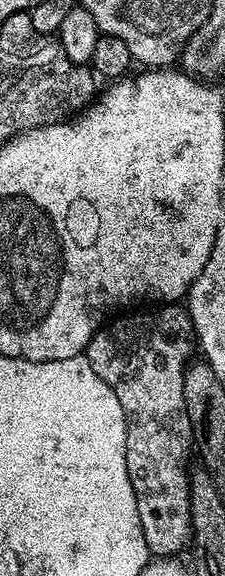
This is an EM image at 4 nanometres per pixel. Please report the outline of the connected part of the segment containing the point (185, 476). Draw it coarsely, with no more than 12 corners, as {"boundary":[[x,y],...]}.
{"boundary":[[189,312],[107,320],[84,355],[124,407],[144,543],[192,541]]}

